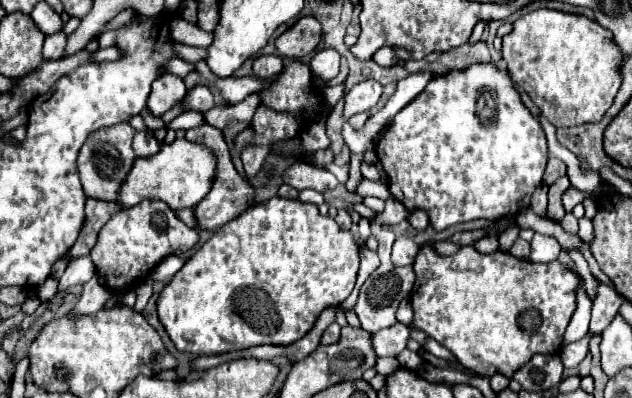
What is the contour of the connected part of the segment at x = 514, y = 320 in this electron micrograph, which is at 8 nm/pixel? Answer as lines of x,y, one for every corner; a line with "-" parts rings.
472,244
462,246
452,256
440,256
434,248
422,246
414,262
414,272
416,282
410,294
414,320
412,324
396,322
394,326
372,334
378,356
396,358
406,348
412,330
422,330
426,336
448,348
464,368
470,368
482,376
500,372
512,378
512,372
526,364
534,354
554,354
560,350
564,330
576,308
576,274
558,260
552,264
534,264
504,250
482,254
472,248

